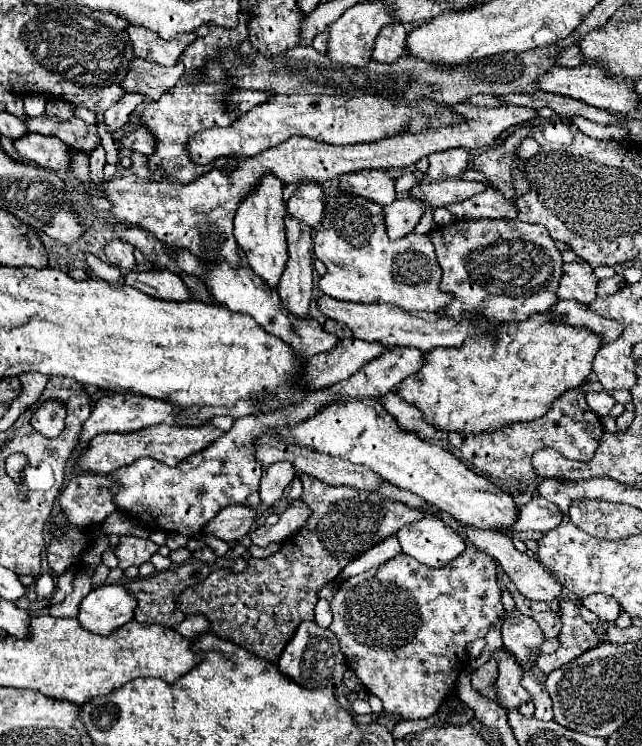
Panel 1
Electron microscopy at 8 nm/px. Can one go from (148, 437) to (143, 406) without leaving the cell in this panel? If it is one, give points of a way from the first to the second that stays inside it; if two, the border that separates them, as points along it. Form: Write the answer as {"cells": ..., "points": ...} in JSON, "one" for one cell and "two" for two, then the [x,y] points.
{"cells":"two","points":[[94,439],[100,433],[114,432],[126,434],[138,431],[138,429],[143,429],[144,427],[151,427],[158,423],[172,421]]}

